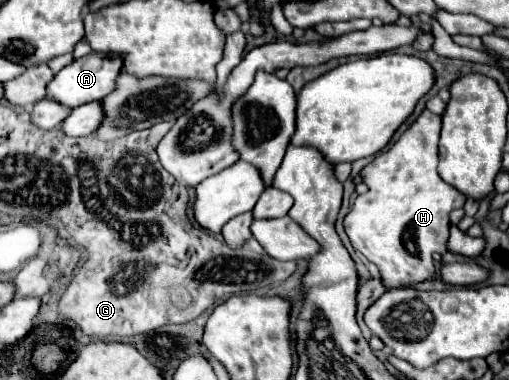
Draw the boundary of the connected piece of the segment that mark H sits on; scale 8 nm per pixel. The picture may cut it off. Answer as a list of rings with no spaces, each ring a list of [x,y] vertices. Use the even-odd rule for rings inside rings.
[[[425,109],[389,151],[363,169],[369,193],[359,195],[345,217],[351,245],[379,267],[387,291],[435,277],[433,253],[447,253],[449,211],[465,203],[465,197],[437,175],[439,133],[441,117]]]

